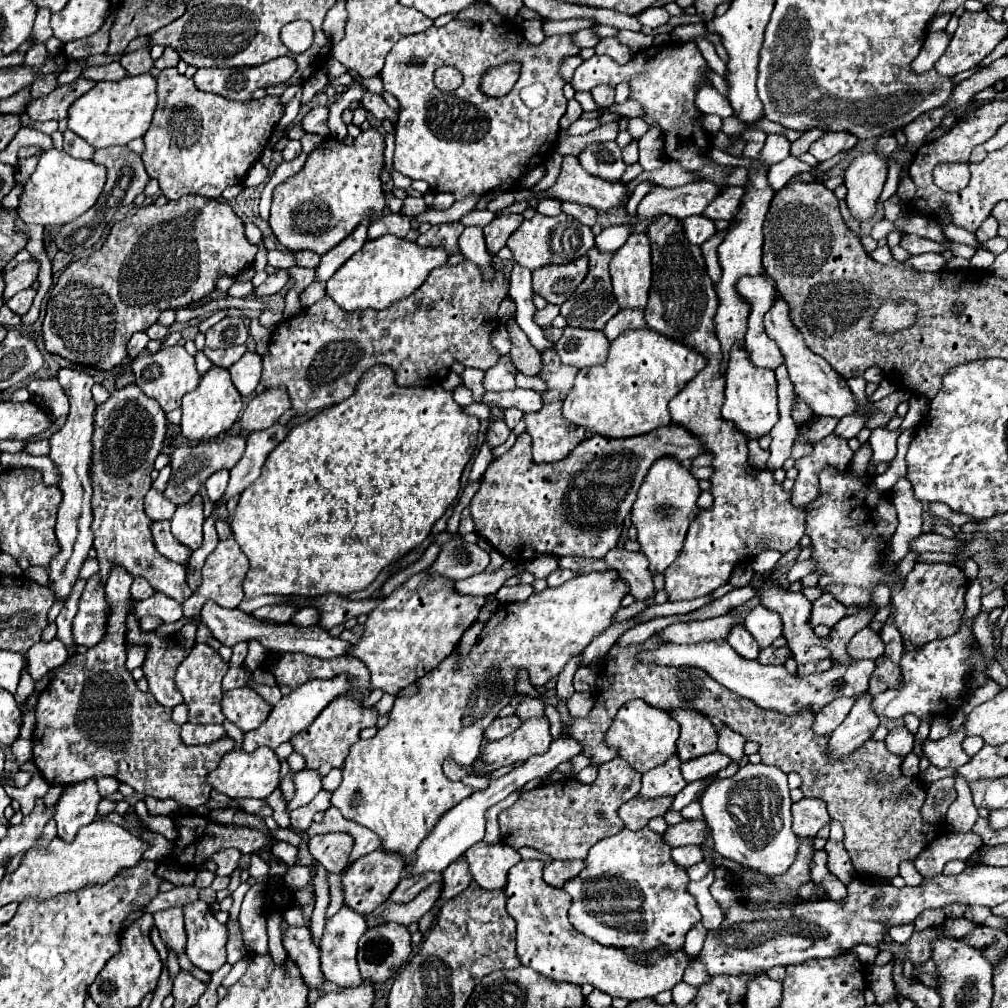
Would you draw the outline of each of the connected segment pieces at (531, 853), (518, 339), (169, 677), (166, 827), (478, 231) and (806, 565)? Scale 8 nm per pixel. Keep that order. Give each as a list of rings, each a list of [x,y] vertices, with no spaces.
[[[522,847],[518,850],[518,853],[520,854],[521,859],[525,861],[530,859],[538,859],[544,863],[551,863],[553,861],[548,855],[530,847]]]
[[[515,315],[509,317],[507,321],[507,331],[511,339],[511,351],[509,357],[513,365],[525,373],[525,375],[537,375],[541,369],[541,357],[539,351],[529,343],[527,335],[521,331],[521,327],[515,323]]]
[[[131,613],[127,615],[127,633],[125,635],[128,642],[127,647],[135,645],[135,643],[149,645],[149,653],[143,663],[145,679],[149,681],[149,691],[163,707],[175,707],[175,705],[183,703],[183,697],[175,689],[173,675],[175,675],[177,665],[187,657],[187,651],[183,651],[179,647],[175,635],[157,637],[153,631],[143,633],[137,627],[137,621],[139,619],[133,617]]]
[[[138,801],[134,808],[138,817],[147,824],[151,831],[162,834],[169,841],[175,841],[177,838],[177,831],[170,817],[167,815],[149,815],[144,801]]]
[[[465,227],[463,235],[459,237],[459,247],[461,247],[461,253],[465,255],[465,259],[469,259],[481,267],[485,277],[489,277],[489,279],[495,277],[495,269],[491,265],[491,255],[487,253],[487,245],[485,245],[481,227]]]
[[[809,559],[807,561],[797,561],[793,567],[791,567],[791,571],[789,571],[789,581],[793,583],[793,581],[799,581],[799,579],[803,579],[807,573],[813,573],[813,569],[815,569],[815,563],[811,561],[809,563]]]

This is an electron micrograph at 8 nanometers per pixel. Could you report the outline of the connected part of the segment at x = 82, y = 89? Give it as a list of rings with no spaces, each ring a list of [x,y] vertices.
[[[79,75],[73,83],[67,85],[59,85],[55,91],[51,91],[45,97],[39,97],[35,101],[31,101],[27,105],[27,115],[33,121],[49,121],[49,119],[65,119],[67,111],[71,107],[71,103],[79,97],[85,95],[87,91],[91,91],[95,87],[93,79],[85,79],[83,75]]]

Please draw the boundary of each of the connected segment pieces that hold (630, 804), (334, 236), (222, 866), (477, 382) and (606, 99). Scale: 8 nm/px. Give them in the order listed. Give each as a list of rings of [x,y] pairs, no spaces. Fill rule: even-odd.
[[[633,797],[625,805],[621,805],[619,817],[627,829],[637,831],[637,829],[645,827],[651,817],[663,815],[671,807],[671,803],[673,803],[673,797],[661,797],[655,801],[645,801],[641,797]]]
[[[375,127],[363,131],[351,147],[335,137],[323,139],[321,147],[309,153],[303,169],[273,191],[269,225],[277,241],[289,251],[309,249],[325,255],[347,239],[365,217],[381,219],[385,207],[381,189],[383,149],[383,135]]]
[[[221,849],[217,855],[215,855],[215,863],[217,863],[217,873],[219,875],[231,875],[235,869],[237,869],[237,863],[239,863],[239,857],[241,853],[237,849]]]
[[[465,367],[465,371],[463,371],[463,375],[461,375],[461,379],[463,379],[463,383],[469,387],[469,389],[473,393],[473,399],[477,402],[482,402],[481,399],[486,392],[483,387],[483,371],[481,369],[473,369],[473,367]]]
[[[601,85],[599,89],[593,89],[591,95],[593,95],[593,99],[595,99],[597,105],[601,105],[601,107],[609,107],[609,105],[613,105],[615,91],[613,91],[613,89],[607,89],[607,85]]]

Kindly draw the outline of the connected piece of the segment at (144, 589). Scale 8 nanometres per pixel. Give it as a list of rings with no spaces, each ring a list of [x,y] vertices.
[[[135,577],[133,585],[131,585],[131,595],[135,597],[135,601],[141,601],[141,599],[149,599],[153,595],[153,587],[143,579],[143,577]]]

